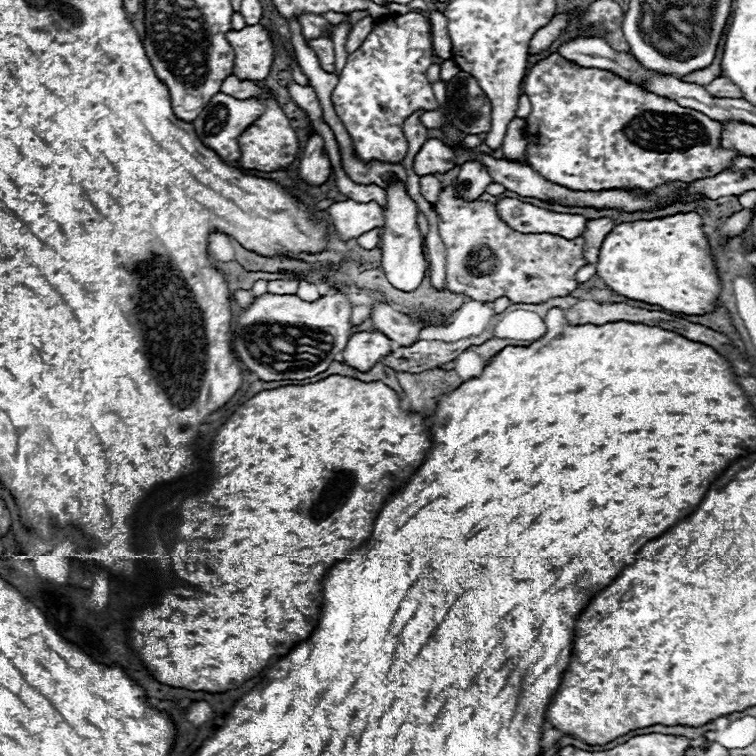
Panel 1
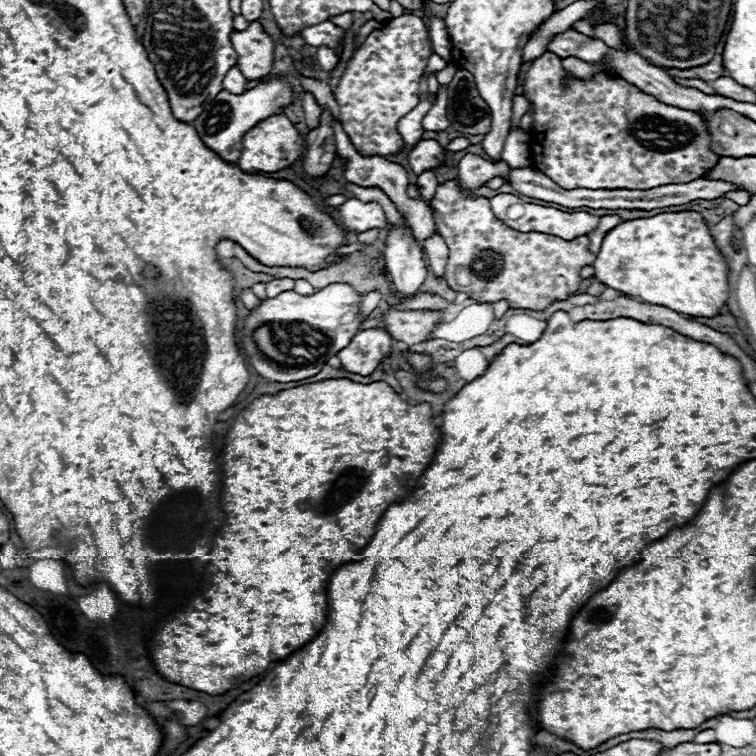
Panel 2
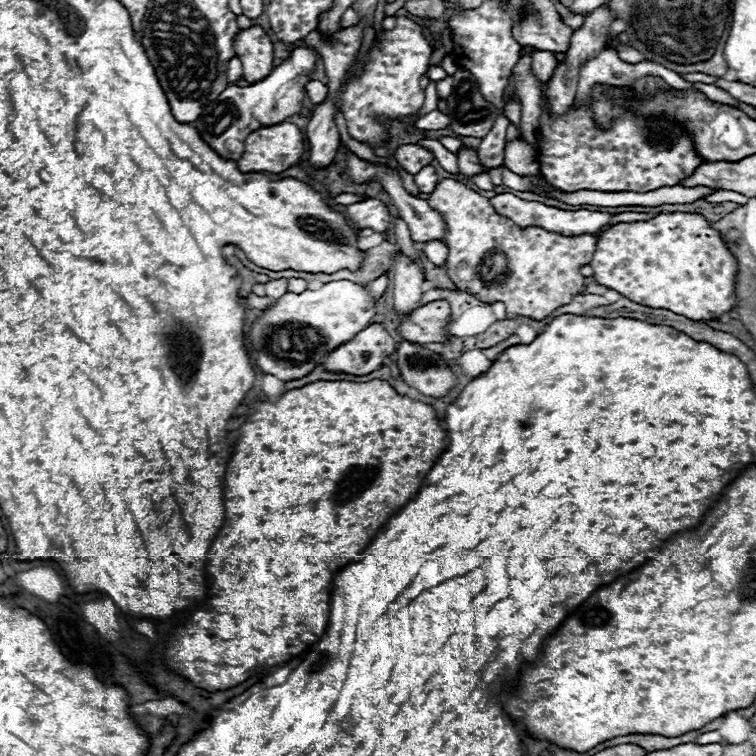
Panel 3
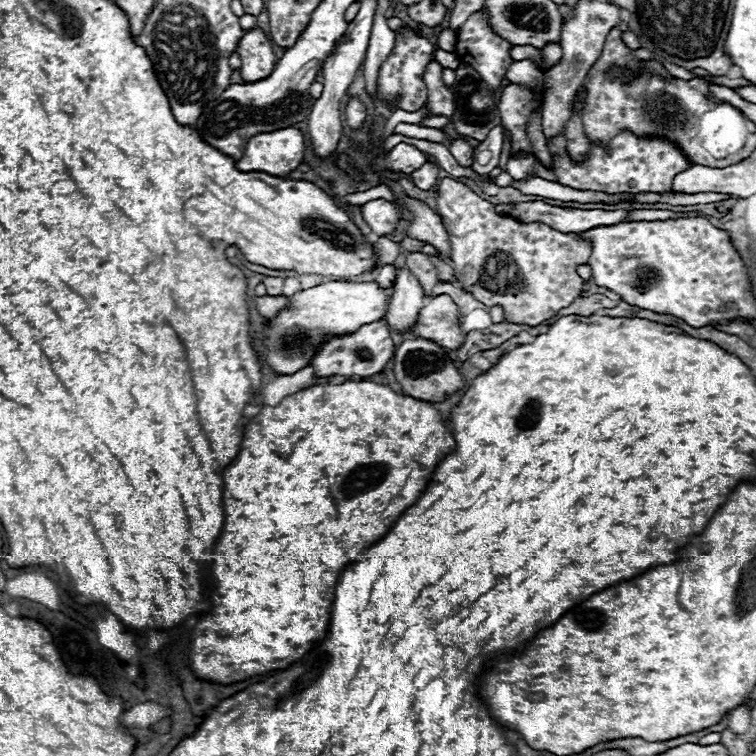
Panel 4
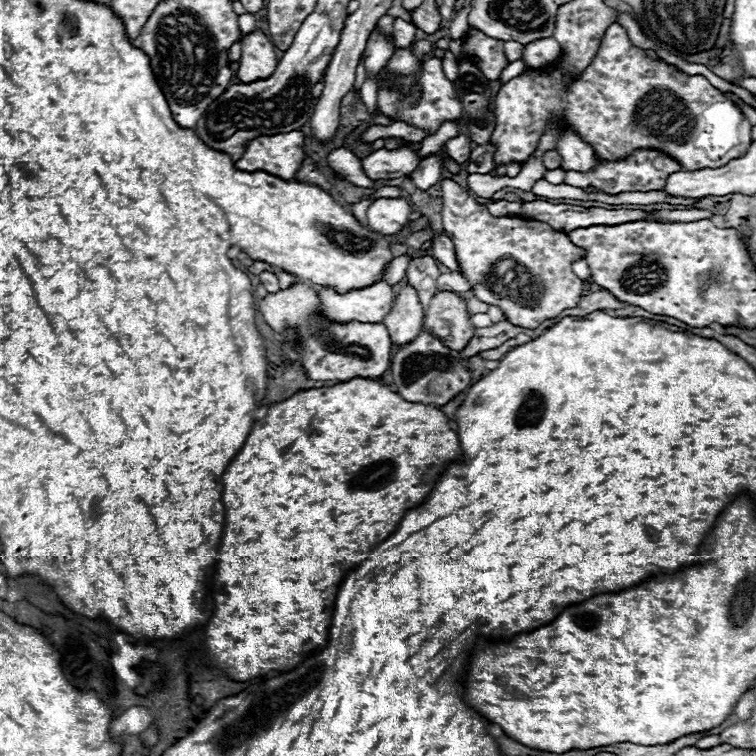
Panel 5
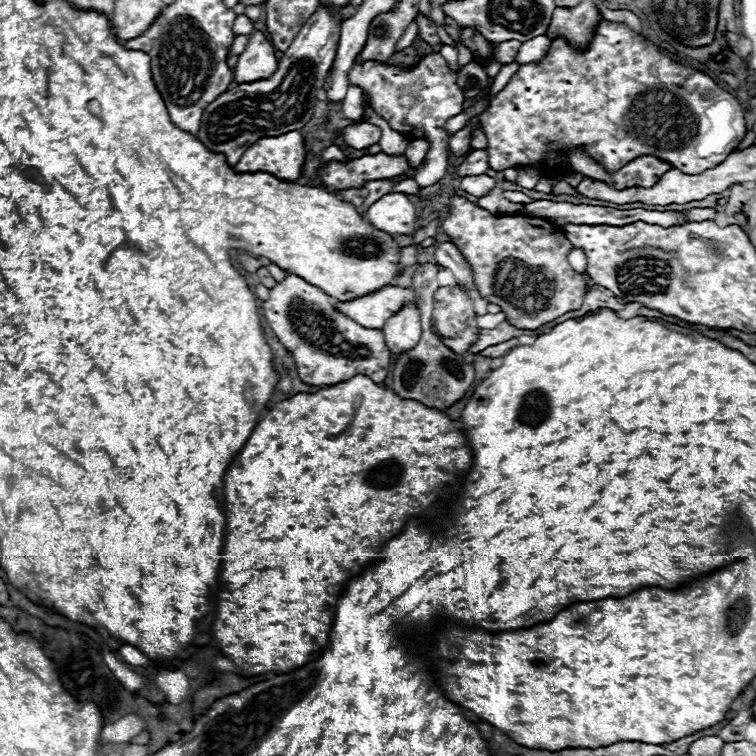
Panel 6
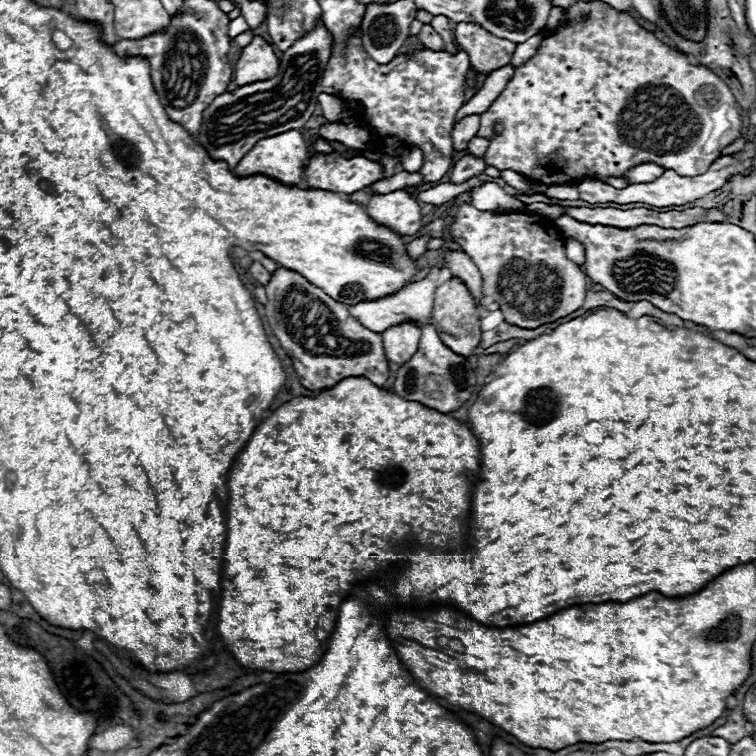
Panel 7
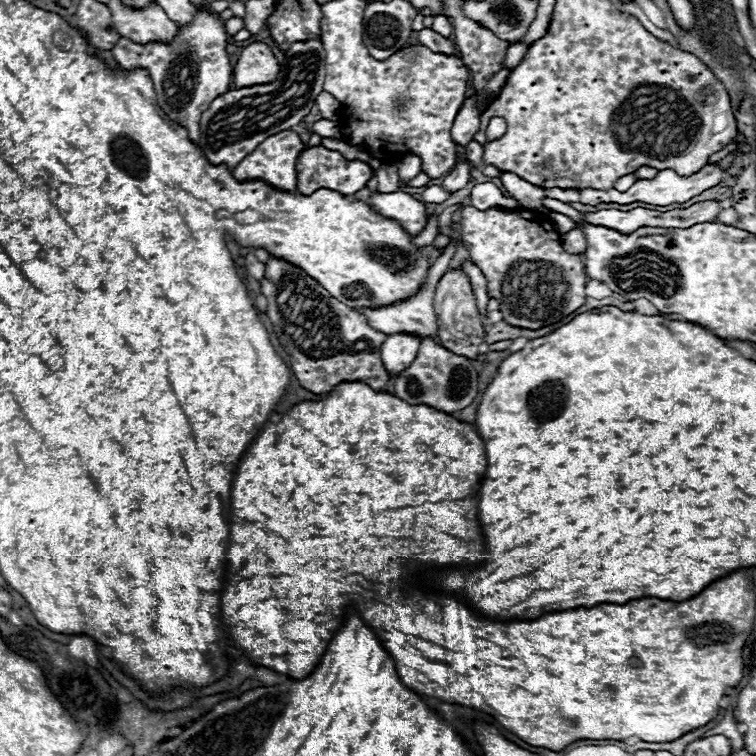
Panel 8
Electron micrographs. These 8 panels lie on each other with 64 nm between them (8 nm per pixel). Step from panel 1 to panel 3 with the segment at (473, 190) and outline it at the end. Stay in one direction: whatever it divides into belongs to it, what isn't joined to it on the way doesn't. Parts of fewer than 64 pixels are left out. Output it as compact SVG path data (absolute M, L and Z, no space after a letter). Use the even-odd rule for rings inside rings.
M464 146L462 150L456 152L456 156L458 156L458 170L460 170L460 174L466 176L466 178L472 178L474 174L490 172L490 170L486 170L486 168L480 164L480 158L478 158L478 154L476 154L472 148L466 148L466 146ZM504 164L500 166L500 170L502 170L502 180L504 180L506 186L510 186L514 190L522 190L522 192L526 192L530 188L530 180L522 180L518 174L510 172Z

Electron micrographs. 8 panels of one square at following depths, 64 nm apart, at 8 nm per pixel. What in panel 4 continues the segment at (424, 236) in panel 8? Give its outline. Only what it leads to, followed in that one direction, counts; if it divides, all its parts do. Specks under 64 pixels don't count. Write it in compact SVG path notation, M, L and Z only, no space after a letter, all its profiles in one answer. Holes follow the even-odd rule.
M382 266L378 272L376 272L376 278L374 278L374 282L378 284L378 286L382 286L382 288L390 288L392 284L394 284L394 280L396 280L396 268L394 266Z

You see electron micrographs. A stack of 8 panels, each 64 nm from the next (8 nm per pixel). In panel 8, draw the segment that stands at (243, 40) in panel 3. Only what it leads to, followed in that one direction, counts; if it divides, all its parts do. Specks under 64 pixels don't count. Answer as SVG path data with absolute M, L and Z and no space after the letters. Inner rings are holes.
M252 42L242 50L240 60L234 66L234 84L236 88L268 84L276 80L278 72L280 64L272 50L262 42Z

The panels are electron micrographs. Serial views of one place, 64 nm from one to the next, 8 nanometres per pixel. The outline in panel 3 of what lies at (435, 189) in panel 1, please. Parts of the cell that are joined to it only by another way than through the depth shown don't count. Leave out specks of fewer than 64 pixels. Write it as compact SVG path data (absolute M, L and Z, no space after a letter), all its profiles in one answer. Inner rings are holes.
M426 166L418 174L414 174L414 180L416 180L420 192L424 192L424 194L432 194L436 184L438 184L438 176L436 176L432 166Z

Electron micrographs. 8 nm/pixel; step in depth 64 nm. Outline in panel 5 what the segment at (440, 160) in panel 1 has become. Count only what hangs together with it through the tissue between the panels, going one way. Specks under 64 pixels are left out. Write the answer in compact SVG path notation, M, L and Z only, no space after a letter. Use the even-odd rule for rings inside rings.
M402 146L396 150L380 148L374 154L362 158L362 168L372 180L400 178L400 176L412 174L418 168L420 160L422 158L408 146Z

